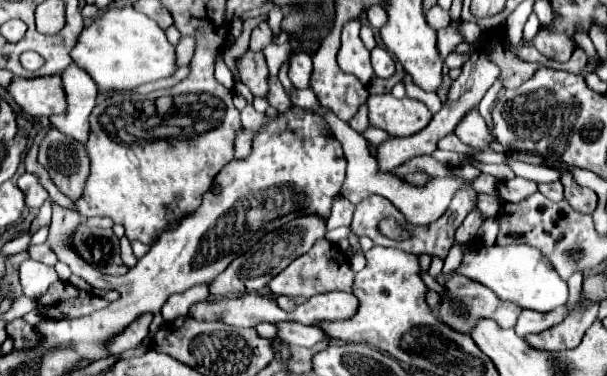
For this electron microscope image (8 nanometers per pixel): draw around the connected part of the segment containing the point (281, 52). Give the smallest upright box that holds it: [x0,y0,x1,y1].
[262,43,288,75]

